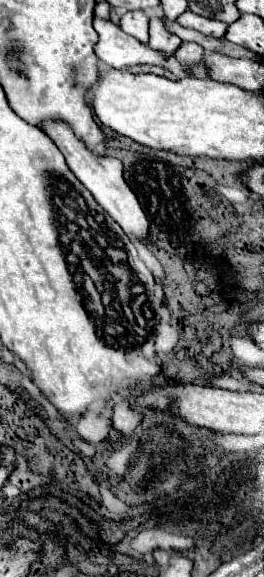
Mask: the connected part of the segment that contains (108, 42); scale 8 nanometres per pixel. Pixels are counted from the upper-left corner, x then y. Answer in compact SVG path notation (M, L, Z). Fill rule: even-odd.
M94 16L94 30L98 32L98 42L94 46L96 56L112 66L112 68L128 68L136 64L158 64L164 68L170 68L174 64L174 58L164 60L154 50L148 50L146 44L136 42L132 36L124 34L116 24L110 20Z

